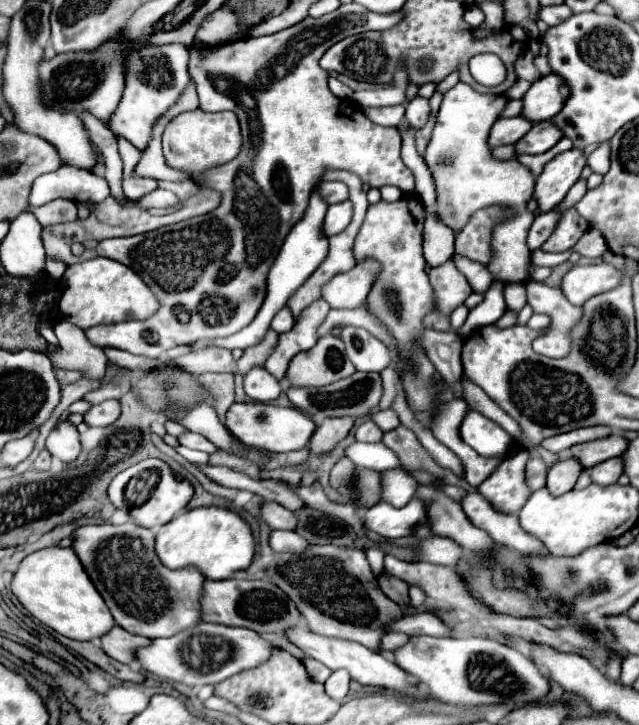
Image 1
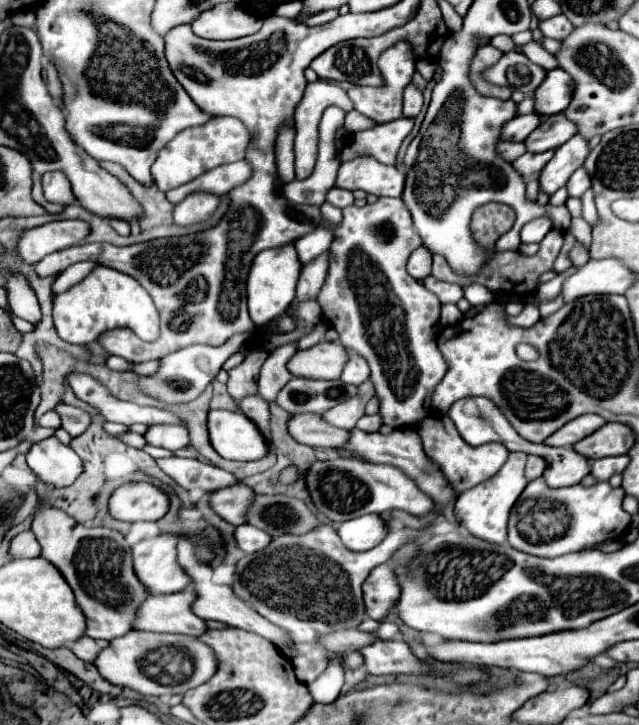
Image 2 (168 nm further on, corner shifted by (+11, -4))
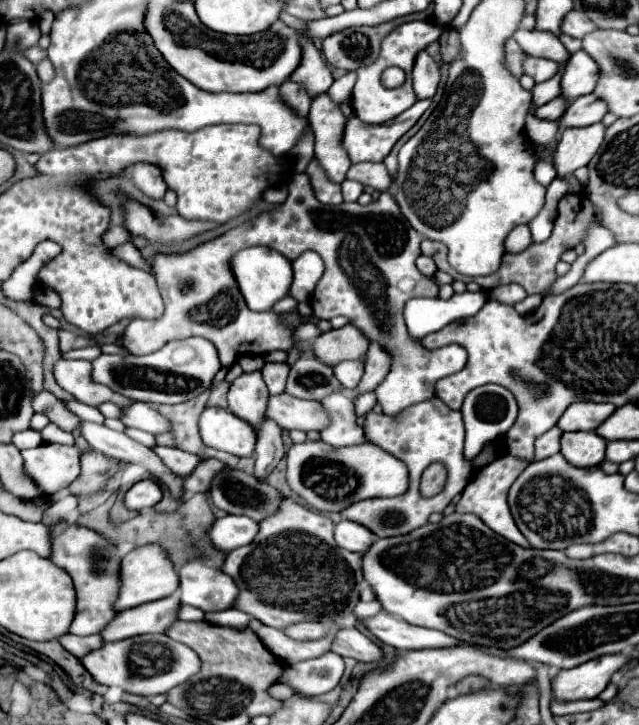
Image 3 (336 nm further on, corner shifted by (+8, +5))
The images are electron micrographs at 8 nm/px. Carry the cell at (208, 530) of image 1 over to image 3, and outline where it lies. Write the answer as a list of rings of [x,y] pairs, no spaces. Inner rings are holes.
[[[148,543],[142,547],[132,549],[122,559],[122,585],[120,585],[120,597],[116,601],[116,611],[124,611],[148,601],[156,601],[162,597],[172,595],[178,589],[178,573],[174,571],[172,561],[168,559],[168,551],[158,543]]]

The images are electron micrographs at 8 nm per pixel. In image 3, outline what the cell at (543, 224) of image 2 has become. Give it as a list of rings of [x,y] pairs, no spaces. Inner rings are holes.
[[[518,225],[516,229],[512,229],[512,233],[506,237],[506,251],[508,253],[518,253],[522,249],[526,249],[532,243],[530,237],[530,227],[528,225]]]

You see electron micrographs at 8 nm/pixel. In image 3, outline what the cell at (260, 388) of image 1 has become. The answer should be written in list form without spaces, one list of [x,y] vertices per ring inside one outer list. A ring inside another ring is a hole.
[[[264,419],[264,425],[260,425],[258,443],[256,443],[256,471],[254,475],[258,479],[264,479],[284,457],[284,445],[282,445],[282,429],[272,421]]]

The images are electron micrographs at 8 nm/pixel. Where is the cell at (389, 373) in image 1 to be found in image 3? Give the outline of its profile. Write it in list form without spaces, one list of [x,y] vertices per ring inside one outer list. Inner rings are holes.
[[[366,393],[366,395],[360,395],[356,401],[354,401],[354,407],[356,407],[356,413],[358,417],[372,411],[372,407],[376,405],[376,395],[374,393]]]

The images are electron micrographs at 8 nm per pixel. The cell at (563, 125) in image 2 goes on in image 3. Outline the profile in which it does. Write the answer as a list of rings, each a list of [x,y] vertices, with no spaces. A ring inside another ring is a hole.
[[[584,95],[574,99],[568,109],[564,111],[564,117],[560,117],[558,127],[568,129],[568,127],[586,127],[592,123],[598,123],[606,115],[606,103],[600,101],[594,95]]]

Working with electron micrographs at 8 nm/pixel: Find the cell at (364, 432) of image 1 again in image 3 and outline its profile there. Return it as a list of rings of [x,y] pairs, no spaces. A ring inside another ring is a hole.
[[[288,393],[270,397],[266,415],[272,417],[282,429],[298,429],[308,433],[328,427],[328,413],[322,409],[322,403],[296,399]]]

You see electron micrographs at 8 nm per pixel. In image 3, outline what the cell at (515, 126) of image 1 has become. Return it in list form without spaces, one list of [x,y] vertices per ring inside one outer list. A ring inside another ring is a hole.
[[[556,97],[556,99],[548,101],[548,103],[542,105],[542,107],[536,107],[536,109],[534,109],[534,117],[546,119],[546,121],[556,121],[556,119],[564,113],[566,107],[568,107],[568,99]]]

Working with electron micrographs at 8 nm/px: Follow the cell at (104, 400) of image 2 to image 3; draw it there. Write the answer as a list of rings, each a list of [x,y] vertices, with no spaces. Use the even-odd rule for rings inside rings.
[[[60,359],[54,365],[54,375],[60,387],[64,387],[68,393],[72,393],[78,401],[98,407],[100,403],[112,401],[120,409],[132,405],[130,397],[120,397],[120,393],[112,393],[106,385],[92,383],[92,365],[90,361],[70,361]]]

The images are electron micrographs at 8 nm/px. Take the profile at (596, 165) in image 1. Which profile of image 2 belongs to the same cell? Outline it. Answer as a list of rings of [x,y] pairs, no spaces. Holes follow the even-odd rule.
[[[579,168],[567,182],[567,192],[571,198],[579,198],[587,188],[591,188],[591,182],[589,182],[589,176],[585,174],[585,168]]]

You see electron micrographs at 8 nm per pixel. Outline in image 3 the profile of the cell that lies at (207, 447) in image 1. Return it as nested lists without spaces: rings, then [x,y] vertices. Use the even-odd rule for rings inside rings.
[[[136,401],[128,409],[124,409],[122,423],[126,427],[136,427],[136,429],[148,431],[152,435],[168,433],[168,421],[164,421],[164,415],[160,415],[148,403],[140,403],[140,401]]]

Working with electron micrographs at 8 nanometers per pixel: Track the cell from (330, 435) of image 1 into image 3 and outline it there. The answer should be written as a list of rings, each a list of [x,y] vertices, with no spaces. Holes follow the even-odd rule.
[[[370,343],[368,355],[366,355],[366,371],[364,371],[364,377],[358,383],[358,387],[350,391],[350,399],[354,401],[358,395],[368,393],[368,391],[374,391],[376,385],[380,385],[380,381],[384,381],[388,369],[390,369],[390,355],[380,345]]]

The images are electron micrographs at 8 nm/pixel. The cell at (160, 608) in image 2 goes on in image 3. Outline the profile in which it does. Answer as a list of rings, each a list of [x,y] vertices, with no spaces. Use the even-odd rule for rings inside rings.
[[[176,595],[164,597],[164,601],[150,601],[148,605],[138,605],[136,609],[128,609],[120,613],[100,635],[104,641],[120,641],[144,633],[164,633],[168,631],[168,625],[174,625],[178,621],[178,611],[180,611],[180,601]]]

